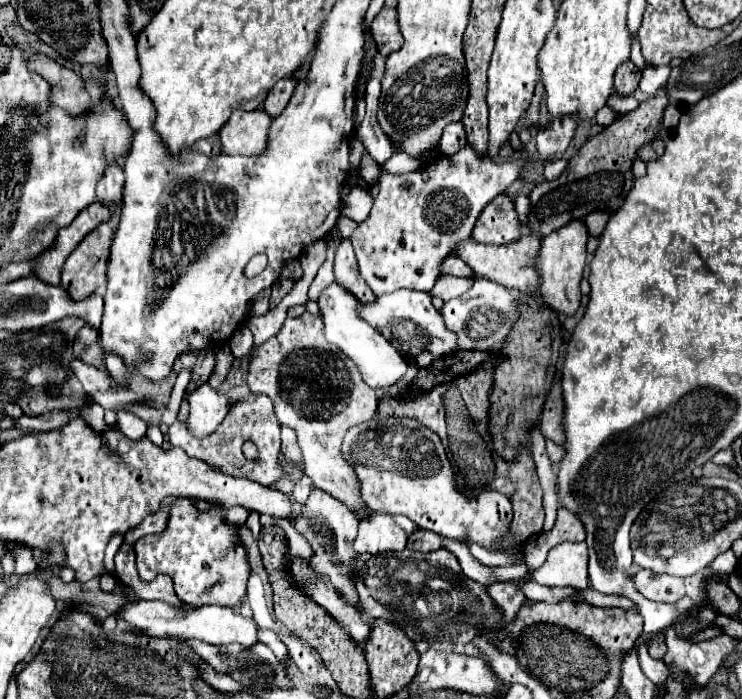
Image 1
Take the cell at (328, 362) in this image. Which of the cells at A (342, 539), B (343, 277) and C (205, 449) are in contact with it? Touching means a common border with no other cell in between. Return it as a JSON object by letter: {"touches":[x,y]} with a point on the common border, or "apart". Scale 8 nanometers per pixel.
{"A":{"touches":[335,498]},"B":"apart","C":{"touches":[272,406]}}

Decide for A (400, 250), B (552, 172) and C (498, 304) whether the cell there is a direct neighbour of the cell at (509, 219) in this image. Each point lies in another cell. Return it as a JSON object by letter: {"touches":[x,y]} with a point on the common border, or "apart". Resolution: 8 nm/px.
{"A":{"touches":[482,211]},"B":"apart","C":"apart"}

